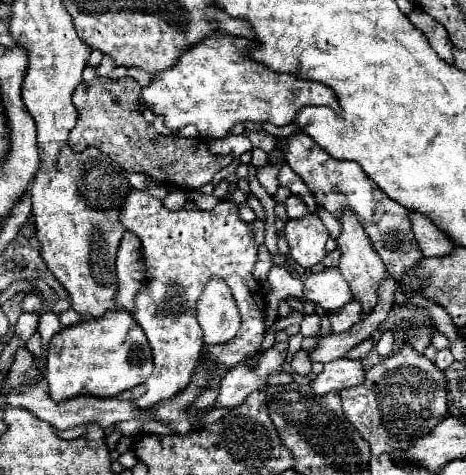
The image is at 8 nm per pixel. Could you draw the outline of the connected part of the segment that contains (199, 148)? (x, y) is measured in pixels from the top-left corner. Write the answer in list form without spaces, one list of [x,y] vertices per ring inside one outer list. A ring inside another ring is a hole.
[[[97,77],[91,85],[78,85],[72,96],[78,120],[69,133],[69,145],[75,151],[83,151],[87,145],[93,145],[105,155],[113,157],[113,161],[119,163],[125,171],[147,173],[155,181],[173,183],[183,191],[207,185],[219,169],[227,167],[233,161],[233,155],[217,155],[205,141],[197,137],[181,139],[159,135],[137,109],[139,91],[141,85],[131,77],[123,77],[117,81],[109,77]]]

